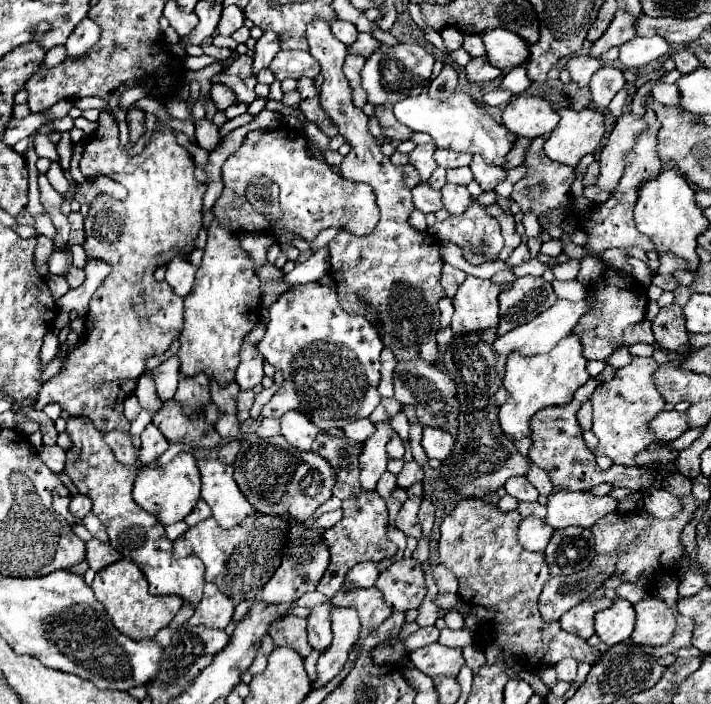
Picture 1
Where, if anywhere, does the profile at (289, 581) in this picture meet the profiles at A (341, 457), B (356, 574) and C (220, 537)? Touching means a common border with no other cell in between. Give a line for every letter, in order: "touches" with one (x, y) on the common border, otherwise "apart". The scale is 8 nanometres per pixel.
A: touches (328, 561)
B: apart
C: touches (280, 559)

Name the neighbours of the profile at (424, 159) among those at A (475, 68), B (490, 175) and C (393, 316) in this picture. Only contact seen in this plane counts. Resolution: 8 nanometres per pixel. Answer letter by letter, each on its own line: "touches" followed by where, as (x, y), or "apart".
A: apart
B: apart
C: touches (416, 170)

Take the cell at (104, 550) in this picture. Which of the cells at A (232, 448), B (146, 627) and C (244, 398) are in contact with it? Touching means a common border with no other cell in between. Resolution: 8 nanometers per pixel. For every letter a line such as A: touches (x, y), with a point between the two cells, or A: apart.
A: apart
B: touches (108, 565)
C: apart

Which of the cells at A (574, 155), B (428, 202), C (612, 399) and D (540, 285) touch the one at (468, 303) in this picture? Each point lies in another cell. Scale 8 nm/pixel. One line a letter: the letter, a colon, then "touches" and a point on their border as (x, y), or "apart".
A: apart
B: apart
C: apart
D: touches (498, 305)

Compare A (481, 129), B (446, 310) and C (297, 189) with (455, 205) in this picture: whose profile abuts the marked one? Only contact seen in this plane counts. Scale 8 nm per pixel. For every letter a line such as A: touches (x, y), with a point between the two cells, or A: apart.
A: apart
B: apart
C: apart

